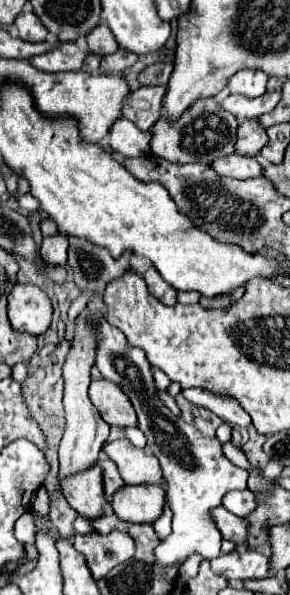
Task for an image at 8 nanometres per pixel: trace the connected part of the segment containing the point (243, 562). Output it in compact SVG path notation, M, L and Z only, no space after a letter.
M237 547L229 555L211 559L211 569L225 579L265 579L269 575L269 557L247 547Z

